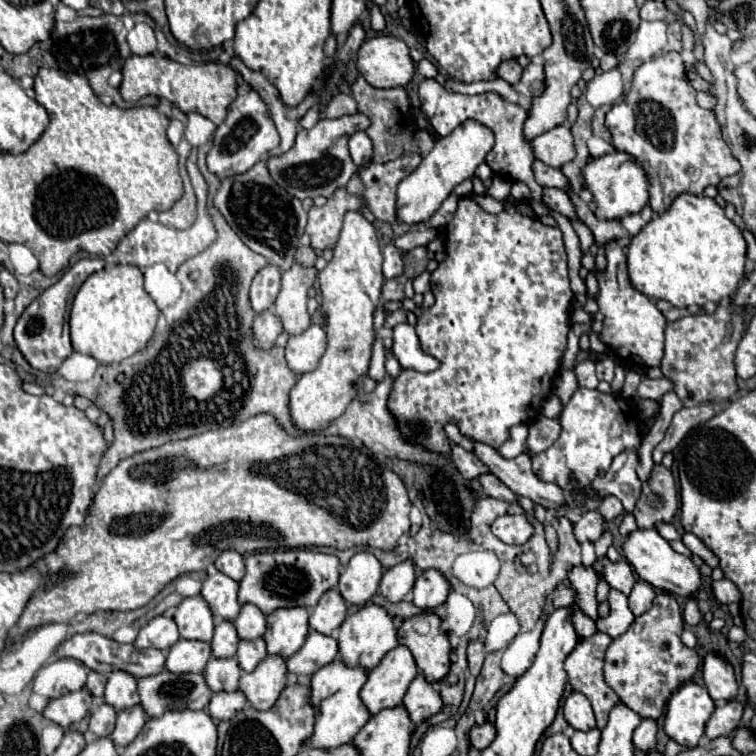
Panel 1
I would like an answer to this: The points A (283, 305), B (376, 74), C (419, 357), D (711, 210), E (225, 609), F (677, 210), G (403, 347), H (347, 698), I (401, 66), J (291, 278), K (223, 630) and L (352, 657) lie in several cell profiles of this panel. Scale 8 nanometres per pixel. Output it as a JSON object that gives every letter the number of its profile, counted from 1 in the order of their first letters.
{"A":1,"B":2,"C":3,"D":4,"E":5,"F":4,"G":3,"H":6,"I":2,"J":1,"K":7,"L":8}

